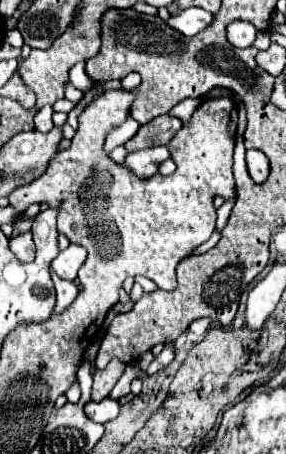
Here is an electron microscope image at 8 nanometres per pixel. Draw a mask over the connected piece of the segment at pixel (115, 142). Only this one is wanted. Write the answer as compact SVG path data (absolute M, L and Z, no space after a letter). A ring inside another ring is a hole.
M129 117L127 123L119 125L117 129L113 129L113 131L107 135L107 139L105 139L105 151L109 153L109 151L113 151L115 147L127 143L127 141L137 133L137 129L139 129L139 123Z

